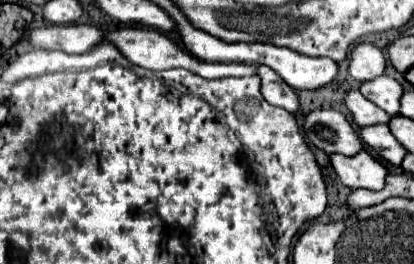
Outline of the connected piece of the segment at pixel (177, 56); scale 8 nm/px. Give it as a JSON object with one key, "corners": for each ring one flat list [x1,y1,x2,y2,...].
{"corners":[[118,27,117,30,105,32,105,40,113,44,131,64,147,68,147,70,169,70,169,68,185,68,201,78,225,78,225,76,251,76,255,74,255,66,251,64,211,64,197,60,193,54,185,52,179,44,171,42,163,32,145,27]]}

